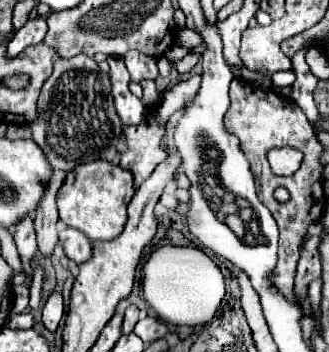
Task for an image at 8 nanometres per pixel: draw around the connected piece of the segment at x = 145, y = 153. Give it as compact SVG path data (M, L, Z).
M143 121L139 125L125 127L127 135L127 153L121 155L121 167L129 169L135 177L135 187L139 187L155 165L161 163L167 153L159 147L159 139L165 135L165 129L157 127L155 121Z

